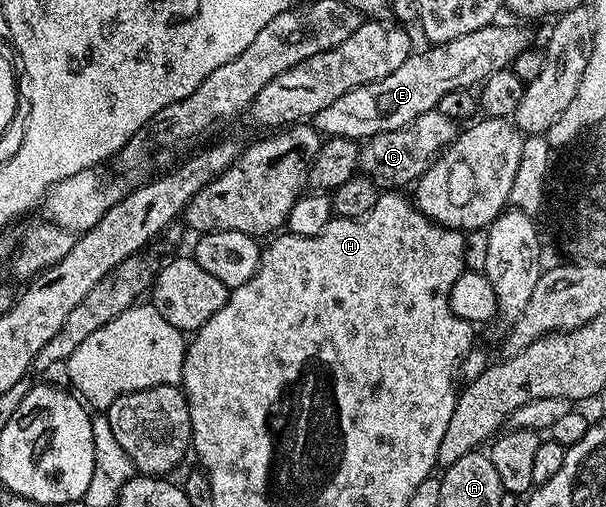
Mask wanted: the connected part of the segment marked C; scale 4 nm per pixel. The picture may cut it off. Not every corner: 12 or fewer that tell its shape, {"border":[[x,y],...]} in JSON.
{"border":[[436,109],[359,147],[381,189],[405,189],[452,145],[458,120]]}

